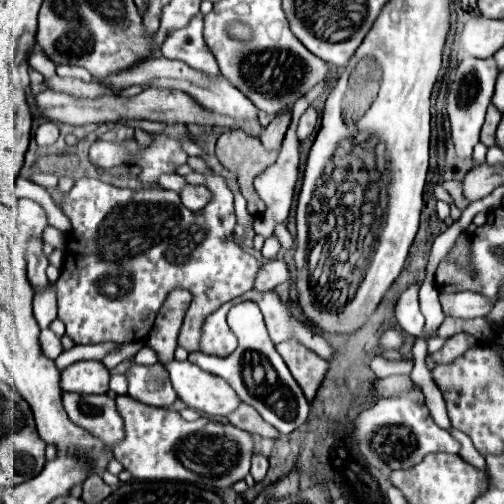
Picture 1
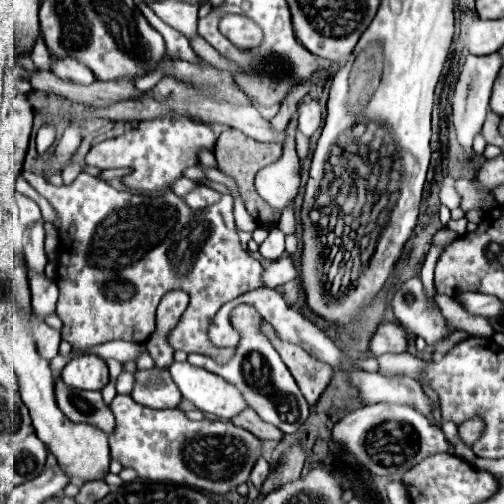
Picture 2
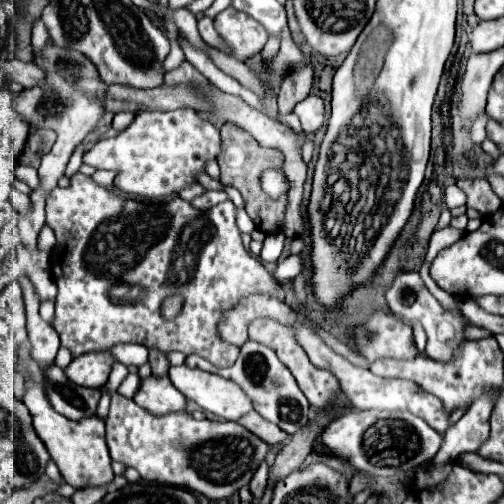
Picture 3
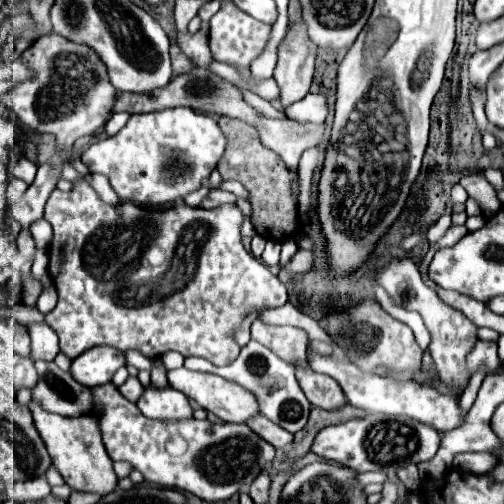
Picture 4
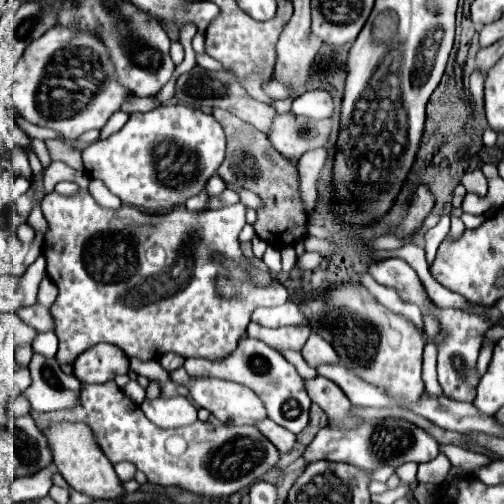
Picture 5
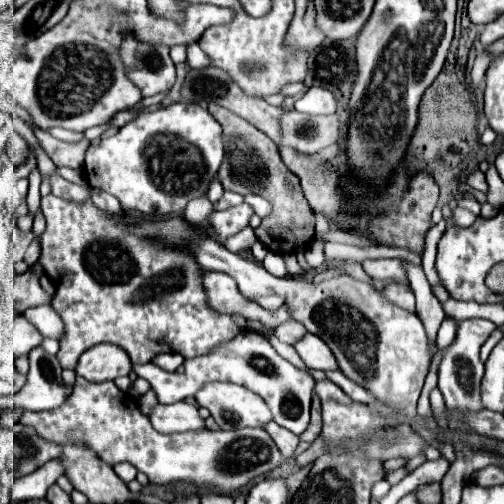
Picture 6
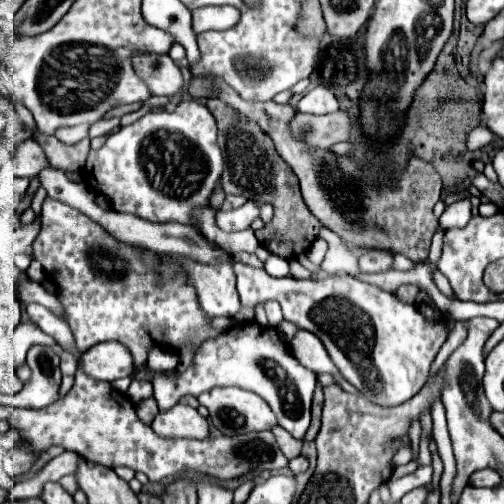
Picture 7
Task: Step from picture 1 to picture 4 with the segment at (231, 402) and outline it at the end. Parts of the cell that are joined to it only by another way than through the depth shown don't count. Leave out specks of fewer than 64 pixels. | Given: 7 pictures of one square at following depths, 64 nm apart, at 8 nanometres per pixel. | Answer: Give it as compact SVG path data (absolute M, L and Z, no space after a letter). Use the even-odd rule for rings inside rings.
M184 366L182 368L176 368L176 370L170 370L168 372L168 382L172 388L184 392L188 398L196 400L204 410L216 414L222 422L234 422L234 424L244 424L244 420L250 420L252 416L260 414L260 408L258 408L258 402L256 398L252 396L250 390L242 388L240 384L236 382L228 382L216 374L204 374L204 372L192 372L192 370L186 370Z

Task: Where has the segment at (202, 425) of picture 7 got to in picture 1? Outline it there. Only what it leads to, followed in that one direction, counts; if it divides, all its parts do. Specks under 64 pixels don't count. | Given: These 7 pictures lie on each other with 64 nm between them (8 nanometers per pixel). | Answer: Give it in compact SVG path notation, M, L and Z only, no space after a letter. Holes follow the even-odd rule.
M134 364L128 372L128 394L144 402L148 406L156 408L168 408L176 402L176 392L170 384L168 370L164 370L162 364L152 364L152 366L138 366Z

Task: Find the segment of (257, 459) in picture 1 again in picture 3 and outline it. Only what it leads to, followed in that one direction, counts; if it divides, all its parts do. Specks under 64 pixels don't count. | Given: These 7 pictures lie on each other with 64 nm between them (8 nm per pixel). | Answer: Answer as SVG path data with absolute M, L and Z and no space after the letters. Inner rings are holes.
M264 462L264 464L256 470L256 474L254 474L252 482L250 482L250 492L252 492L252 496L254 496L256 500L260 500L260 498L264 496L266 486L268 486L268 464Z

